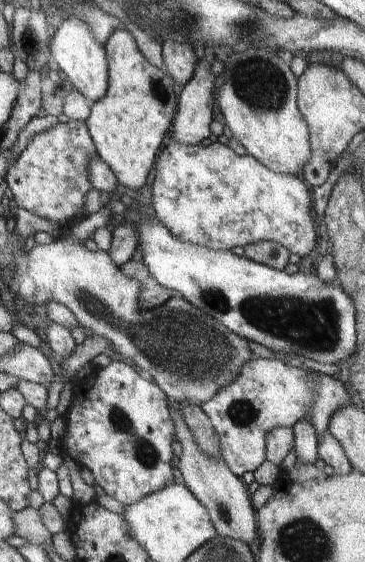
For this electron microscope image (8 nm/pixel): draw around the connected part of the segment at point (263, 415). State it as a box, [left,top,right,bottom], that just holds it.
[200,357,349,478]

